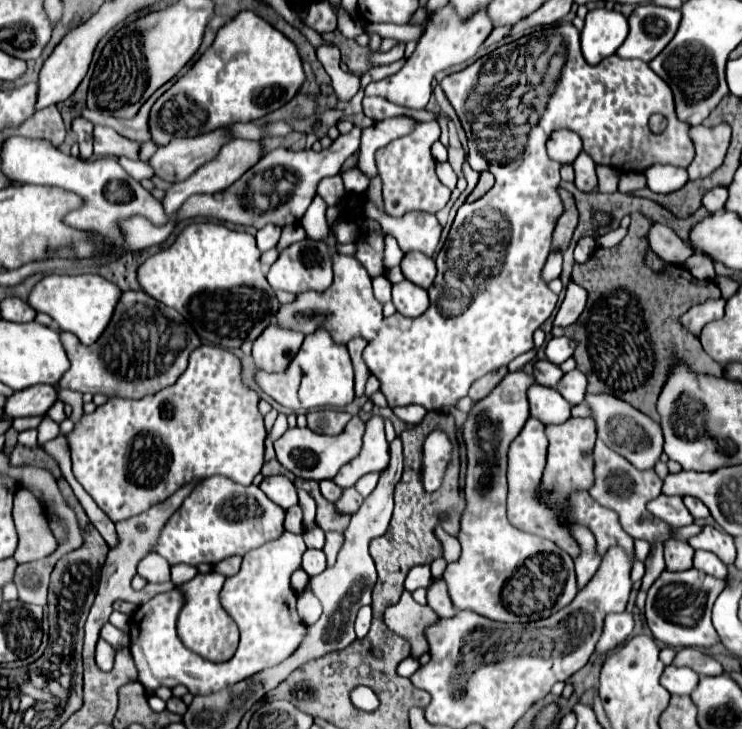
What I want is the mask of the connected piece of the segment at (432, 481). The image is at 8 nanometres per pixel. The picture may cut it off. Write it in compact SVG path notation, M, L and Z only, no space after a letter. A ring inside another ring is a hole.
M433 431L423 447L423 485L425 489L437 491L441 487L443 471L451 457L451 441L443 431Z

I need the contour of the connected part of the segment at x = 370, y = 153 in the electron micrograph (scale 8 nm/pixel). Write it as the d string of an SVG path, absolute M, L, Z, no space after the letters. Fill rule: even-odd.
M397 115L397 117L389 117L383 121L377 121L371 127L363 129L363 143L361 143L361 155L357 161L357 167L369 175L375 177L377 175L377 165L375 165L375 151L379 147L385 147L387 143L395 141L397 137L407 135L407 131L411 131L411 127L415 127L415 119L407 117L407 115Z

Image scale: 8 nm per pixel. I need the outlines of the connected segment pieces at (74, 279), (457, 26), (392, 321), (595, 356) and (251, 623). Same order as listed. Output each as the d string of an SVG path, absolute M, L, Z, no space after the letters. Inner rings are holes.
M45 275L29 293L27 303L41 313L47 313L59 329L71 331L83 345L91 345L111 321L121 289L101 275Z
M445 5L441 11L435 11L433 15L429 15L429 19L425 21L425 33L421 35L413 55L407 59L403 69L399 73L391 75L391 77L369 83L365 87L365 91L367 91L369 97L379 95L379 97L385 97L387 101L391 101L395 105L401 105L405 109L425 109L425 105L429 101L429 95L433 91L431 83L433 83L437 71L459 65L459 63L467 61L469 57L473 57L491 31L493 31L493 23L487 17L485 9L477 11L467 21L461 21L455 15L455 11L449 5Z
M573 23L537 29L527 37L507 43L485 57L479 57L469 67L443 77L441 87L455 107L469 137L467 161L470 166L477 171L491 171L497 177L487 195L479 203L473 203L473 211L463 209L465 233L485 235L493 231L493 235L507 235L507 239L495 241L495 247L507 247L507 253L503 253L503 263L495 267L497 271L491 275L487 287L471 299L471 307L467 307L461 299L443 299L443 287L449 287L445 285L449 275L437 275L429 289L429 309L415 319L397 319L397 313L385 317L375 339L371 339L363 351L365 365L379 379L381 393L385 395L389 407L417 403L429 411L455 405L457 399L467 395L475 379L497 371L499 367L511 363L517 355L529 351L533 347L533 331L539 329L555 309L557 295L541 279L541 269L551 253L551 233L557 217L563 213L563 203L557 193L561 165L551 161L545 151L545 143L555 129L575 131L595 163L613 165L619 171L643 173L655 163L689 167L695 157L695 149L689 139L691 125L677 119L675 101L667 83L663 83L663 79L639 59L621 59L611 55L597 67L589 65L581 52L580 31L573 27ZM653 113L663 113L669 119L667 129L657 135L649 129L649 117Z
M631 213L631 225L629 233L623 237L623 241L611 249L595 247L587 263L575 263L573 265L573 281L587 289L589 299L583 315L579 315L579 323L573 323L571 327L555 327L551 329L551 335L565 335L575 341L575 363L577 369L587 377L587 391L589 393L609 393L615 395L627 403L631 403L635 409L651 417L653 421L659 421L659 413L655 409L659 391L663 387L663 381L669 371L669 355L679 355L695 373L707 373L707 375L723 375L723 367L715 363L701 347L699 339L687 333L687 329L681 327L677 321L679 315L683 315L689 307L703 303L707 299L719 299L721 291L715 285L715 281L699 281L695 279L683 265L667 265L665 271L651 271L643 265L643 255L649 247L647 231L653 223L643 217L641 213ZM677 267L677 281L675 277L669 277L671 271Z
M285 531L279 539L249 551L243 557L241 571L225 579L219 594L220 603L225 603L227 613L235 619L241 631L237 653L225 663L203 659L201 655L187 649L177 637L175 625L183 605L183 595L177 589L159 593L145 605L139 605L131 617L129 633L133 659L139 671L139 683L143 683L147 691L155 691L161 685L169 689L175 685L185 685L193 695L209 695L287 659L299 647L307 631L307 625L301 621L295 609L295 591L289 585L291 573L301 567L305 549L303 535Z

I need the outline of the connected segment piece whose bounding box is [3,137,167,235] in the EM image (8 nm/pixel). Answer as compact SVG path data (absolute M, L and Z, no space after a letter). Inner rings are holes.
M11 137L3 145L3 173L15 183L55 185L81 195L85 199L85 205L65 217L65 223L75 229L115 235L115 223L119 223L119 219L129 219L131 215L143 215L145 219L151 219L151 223L155 223L157 227L167 223L167 213L163 211L161 201L155 199L139 181L129 177L113 157L83 161L79 157L61 153L43 139Z

